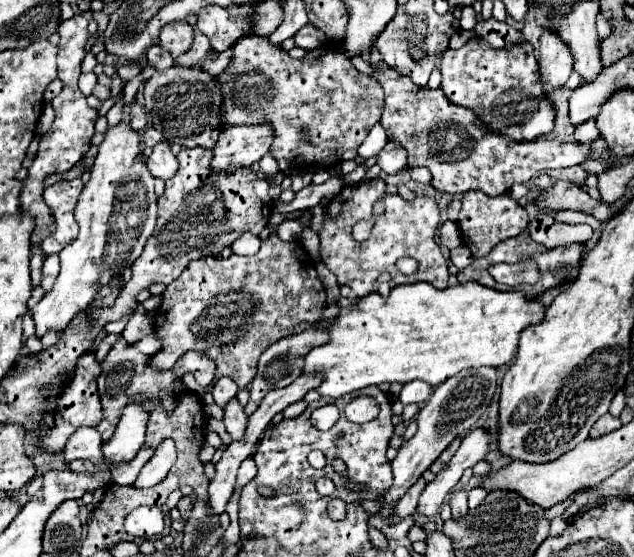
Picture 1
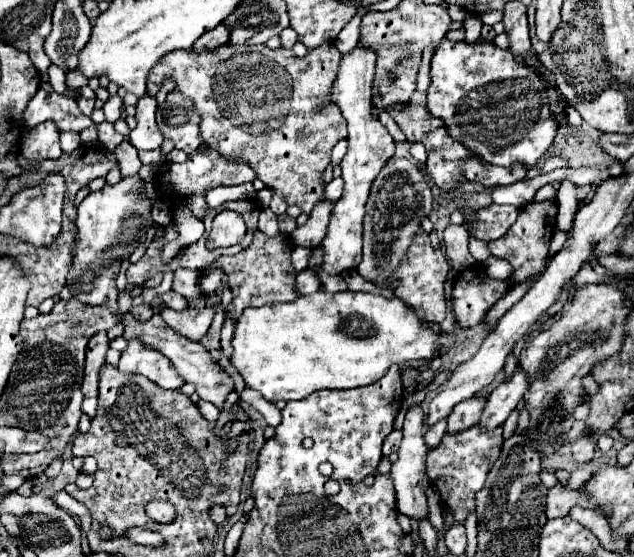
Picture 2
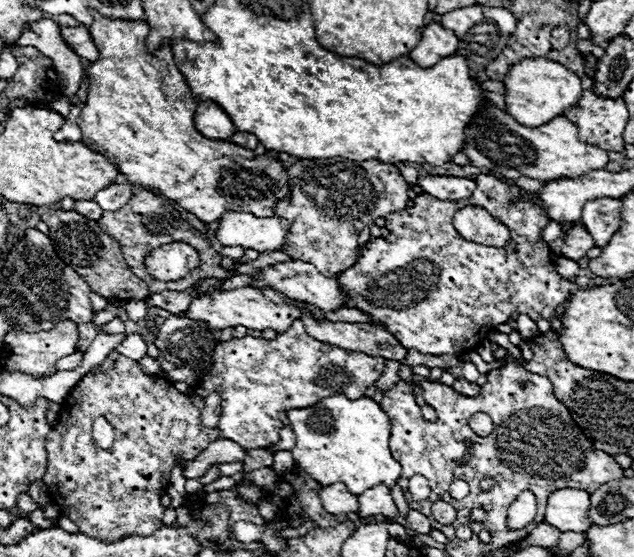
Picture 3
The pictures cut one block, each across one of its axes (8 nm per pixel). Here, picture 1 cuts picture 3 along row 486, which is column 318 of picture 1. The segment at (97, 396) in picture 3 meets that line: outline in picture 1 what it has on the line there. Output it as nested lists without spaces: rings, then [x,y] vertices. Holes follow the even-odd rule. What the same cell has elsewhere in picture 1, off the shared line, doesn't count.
[[[246,36],[234,44],[232,64],[224,74],[216,78],[216,82],[220,84],[220,90],[224,96],[224,106],[222,106],[224,126],[270,122],[274,126],[274,136],[276,136],[270,152],[274,154],[276,160],[284,158],[294,164],[324,166],[326,160],[332,160],[332,168],[338,166],[344,150],[358,148],[368,136],[370,128],[380,120],[384,110],[382,86],[372,76],[360,74],[352,66],[348,56],[332,50],[330,46],[310,50],[302,60],[294,60],[282,48],[270,46],[268,38]],[[302,128],[306,128],[312,134],[310,142],[300,138]]]

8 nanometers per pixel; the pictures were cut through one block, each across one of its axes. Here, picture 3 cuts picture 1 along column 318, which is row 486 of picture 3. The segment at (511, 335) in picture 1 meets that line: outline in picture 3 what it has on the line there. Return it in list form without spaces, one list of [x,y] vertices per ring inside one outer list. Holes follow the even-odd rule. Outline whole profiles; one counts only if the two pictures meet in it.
[[[328,396],[322,402],[310,406],[310,408],[294,408],[288,410],[288,420],[290,428],[296,434],[296,446],[292,450],[292,456],[300,468],[308,472],[310,478],[314,478],[322,486],[330,486],[336,482],[344,482],[346,488],[360,496],[364,490],[374,488],[378,484],[386,484],[390,490],[400,478],[402,466],[392,458],[388,440],[390,440],[390,420],[386,418],[384,410],[380,408],[378,402],[372,398],[358,398],[358,400],[348,400],[346,396]]]

